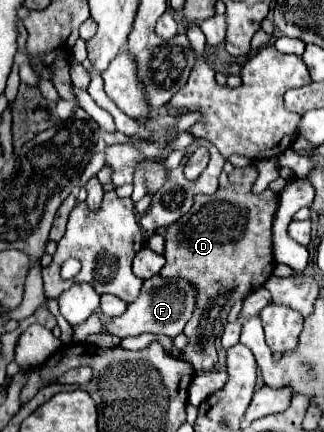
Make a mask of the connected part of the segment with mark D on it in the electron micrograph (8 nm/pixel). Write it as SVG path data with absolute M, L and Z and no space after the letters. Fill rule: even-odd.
M255 166L247 168L235 168L229 174L229 186L219 188L215 194L199 194L195 198L193 208L181 216L177 222L167 226L165 230L165 268L161 268L163 278L185 278L191 282L193 288L197 288L195 300L197 308L191 316L191 320L185 326L185 334L189 336L189 348L183 350L183 358L193 364L197 372L211 370L217 364L217 350L215 350L215 338L221 336L223 326L227 324L227 314L233 308L237 300L243 300L247 294L261 288L269 276L273 274L275 262L273 262L273 250L271 250L271 224L277 210L279 196L271 190L265 190L261 194L253 194L253 182L259 176Z

